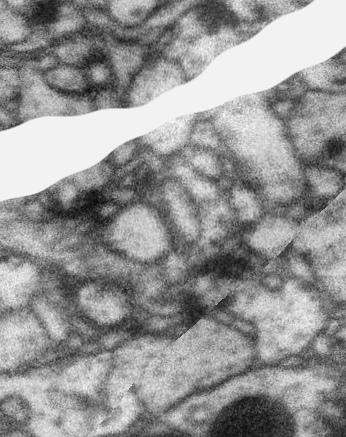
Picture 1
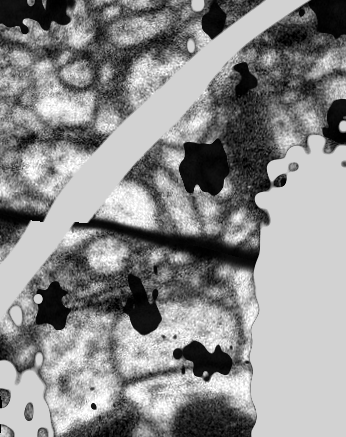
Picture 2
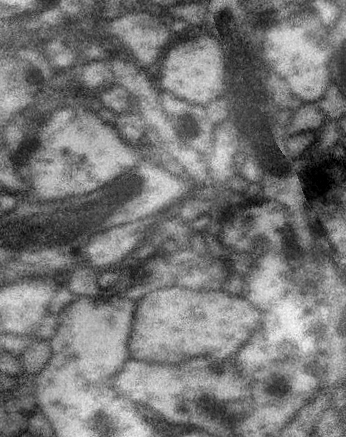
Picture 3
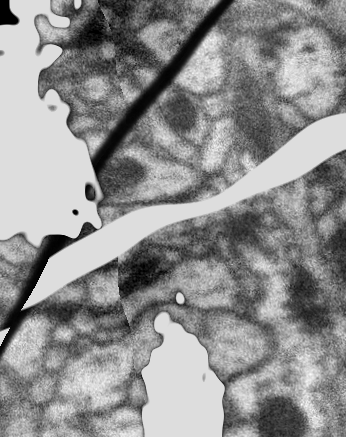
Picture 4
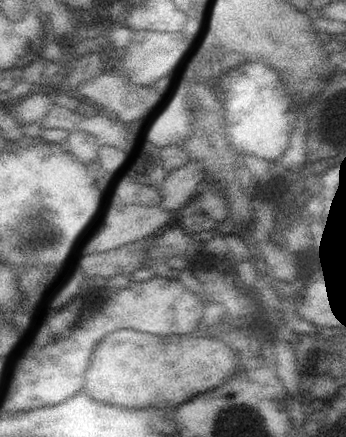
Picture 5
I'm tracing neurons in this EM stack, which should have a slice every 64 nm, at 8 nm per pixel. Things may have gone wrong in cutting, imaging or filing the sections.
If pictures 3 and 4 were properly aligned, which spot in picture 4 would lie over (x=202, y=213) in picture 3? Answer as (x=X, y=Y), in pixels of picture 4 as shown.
(x=203, y=221)

